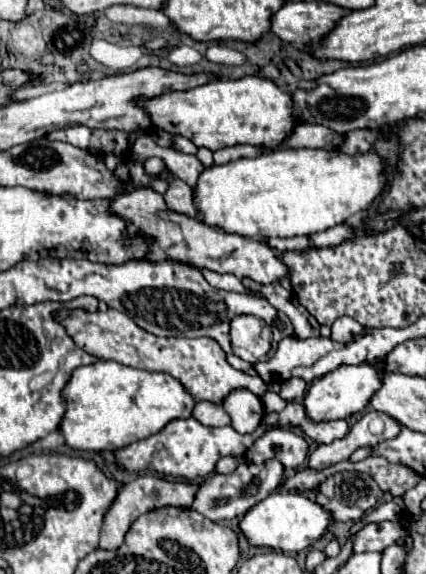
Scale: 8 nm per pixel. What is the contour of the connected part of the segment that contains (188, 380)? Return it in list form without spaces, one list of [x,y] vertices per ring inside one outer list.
[[[83,309],[59,311],[57,319],[65,325],[73,341],[87,353],[105,361],[111,359],[129,367],[141,367],[145,371],[165,371],[177,377],[183,383],[183,387],[195,397],[195,401],[205,399],[211,403],[223,403],[223,399],[233,389],[249,389],[257,397],[263,397],[263,393],[267,391],[267,385],[259,379],[259,375],[247,375],[243,371],[233,369],[225,359],[225,351],[219,347],[219,343],[215,343],[215,339],[157,337],[137,327],[137,323],[131,317],[115,309],[97,311],[97,313],[87,313]]]

